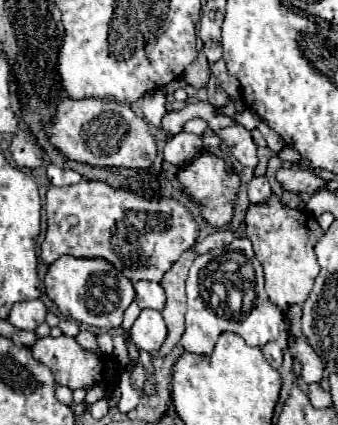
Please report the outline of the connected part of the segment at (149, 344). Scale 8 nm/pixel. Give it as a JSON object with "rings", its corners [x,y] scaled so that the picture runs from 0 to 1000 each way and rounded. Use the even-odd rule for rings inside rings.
{"rings":[[[417,729],[411,748],[388,767],[388,800],[405,809],[405,819],[423,819],[447,833],[476,819],[488,791],[494,772],[476,734],[464,729]]]}

